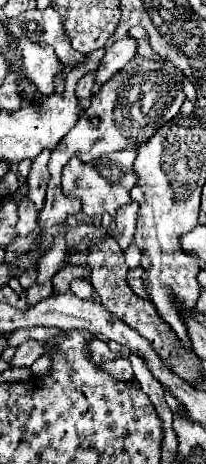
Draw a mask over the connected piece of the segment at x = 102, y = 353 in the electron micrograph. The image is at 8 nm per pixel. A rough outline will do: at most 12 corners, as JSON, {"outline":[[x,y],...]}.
{"outline":[[89,340],[89,354],[96,364],[121,357],[107,343]]}

